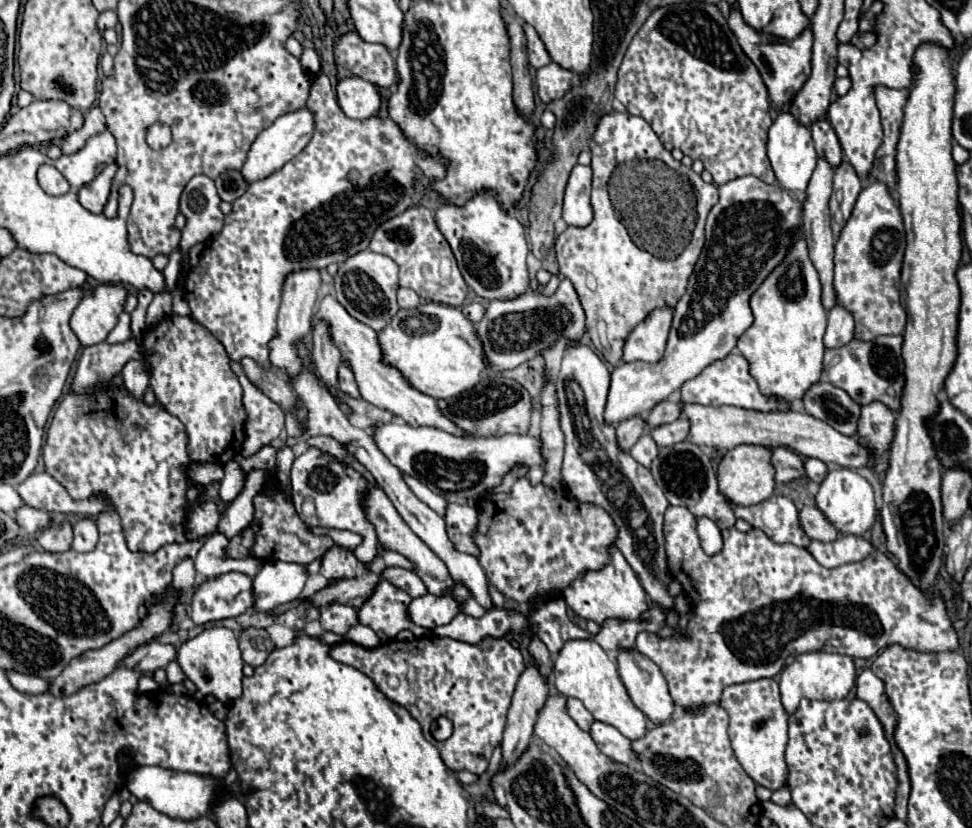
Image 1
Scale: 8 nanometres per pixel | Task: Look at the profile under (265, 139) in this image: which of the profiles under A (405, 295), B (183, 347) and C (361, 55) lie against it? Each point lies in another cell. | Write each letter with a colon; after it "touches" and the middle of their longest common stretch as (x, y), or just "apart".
A: apart
B: apart
C: apart

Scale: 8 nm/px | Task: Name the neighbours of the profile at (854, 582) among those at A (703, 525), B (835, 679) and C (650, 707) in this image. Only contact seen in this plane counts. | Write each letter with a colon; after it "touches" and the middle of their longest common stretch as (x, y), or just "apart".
A: touches (698, 538)
B: touches (827, 652)
C: touches (660, 671)

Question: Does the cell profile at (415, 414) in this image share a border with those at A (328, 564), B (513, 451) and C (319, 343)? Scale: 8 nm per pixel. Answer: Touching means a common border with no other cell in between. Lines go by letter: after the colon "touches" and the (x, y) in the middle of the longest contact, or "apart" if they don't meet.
A: apart
B: touches (432, 427)
C: touches (329, 337)

